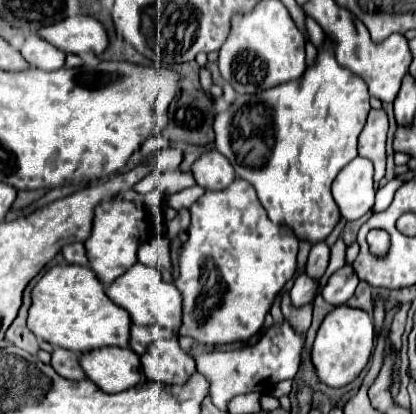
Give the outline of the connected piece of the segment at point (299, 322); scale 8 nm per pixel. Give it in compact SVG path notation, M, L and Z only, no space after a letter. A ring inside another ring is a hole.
M287 291L281 299L282 312L286 312L286 319L290 324L294 324L294 330L298 333L306 333L312 322L314 303L310 302L301 308L296 309L290 300Z

